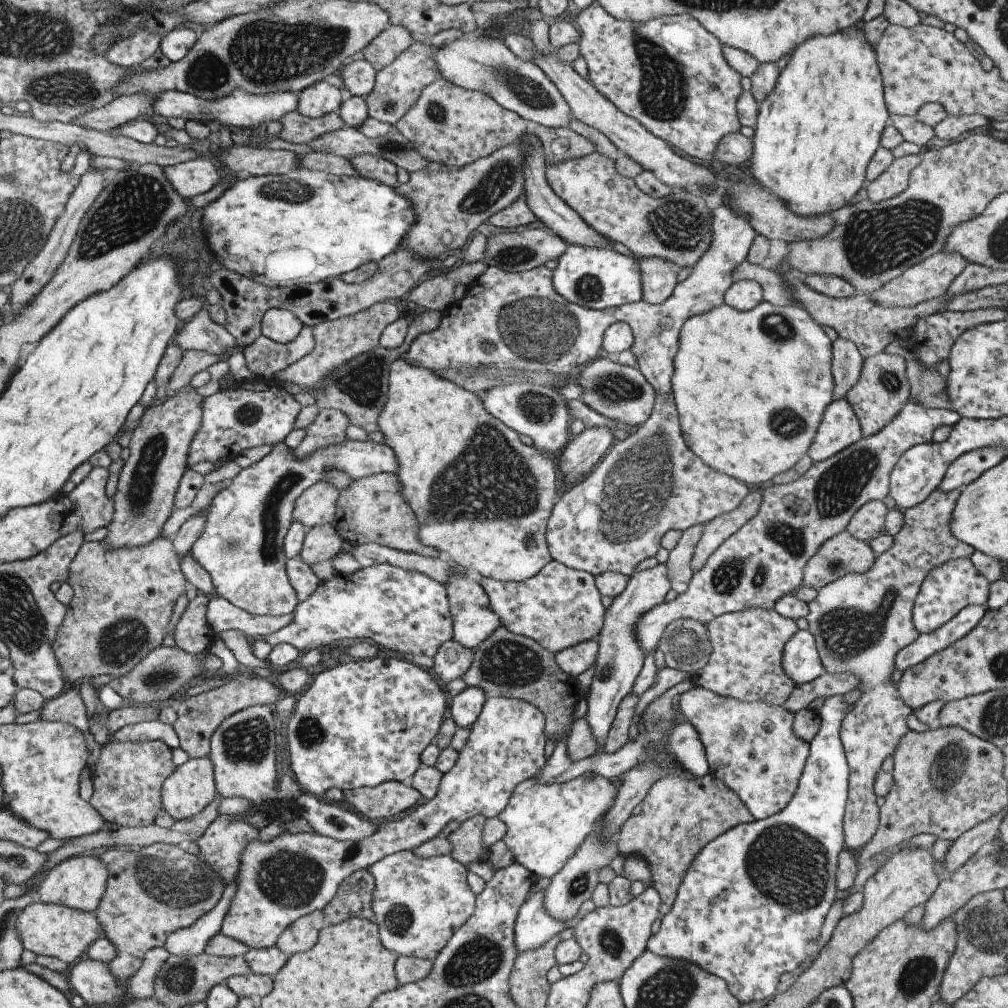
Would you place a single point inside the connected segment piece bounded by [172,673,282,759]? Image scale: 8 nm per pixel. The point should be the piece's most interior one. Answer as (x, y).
(198, 716)

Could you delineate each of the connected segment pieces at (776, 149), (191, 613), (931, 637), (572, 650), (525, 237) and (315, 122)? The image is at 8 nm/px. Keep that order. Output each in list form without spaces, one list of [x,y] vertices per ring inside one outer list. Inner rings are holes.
[[[846,28],[843,32],[837,32],[833,36],[815,36],[801,46],[794,48],[790,54],[789,61],[783,69],[779,71],[774,89],[758,105],[758,115],[754,124],[752,134],[752,153],[749,159],[752,178],[757,180],[757,185],[761,190],[766,190],[769,194],[775,195],[779,201],[798,217],[816,217],[817,215],[827,215],[825,212],[839,210],[843,208],[859,190],[861,185],[866,184],[866,168],[877,147],[880,146],[880,136],[884,126],[889,123],[890,114],[887,112],[884,103],[884,92],[880,72],[875,62],[874,50],[863,38],[862,30]]]
[[[197,592],[192,600],[188,600],[172,631],[177,648],[192,656],[207,650],[213,638],[205,618],[207,601],[207,596]]]
[[[986,605],[963,607],[953,618],[926,633],[918,633],[917,638],[902,648],[894,658],[894,668],[902,672],[916,665],[934,652],[943,650],[956,640],[963,638],[988,609]]]
[[[591,639],[556,652],[554,661],[563,672],[575,677],[585,672],[589,666],[593,666],[597,653],[597,643],[595,639]]]
[[[529,229],[522,232],[497,232],[485,237],[485,250],[482,261],[488,267],[497,267],[503,272],[523,272],[543,265],[547,260],[555,260],[565,249],[564,243],[554,232]]]
[[[295,112],[287,113],[278,120],[281,128],[273,138],[281,138],[289,144],[308,144],[322,134],[342,129],[345,124],[337,112],[324,114],[322,117],[307,118]]]

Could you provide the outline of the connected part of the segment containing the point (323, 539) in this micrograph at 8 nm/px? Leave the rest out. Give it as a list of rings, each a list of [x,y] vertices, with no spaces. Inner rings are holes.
[[[332,524],[315,525],[307,529],[297,556],[307,565],[331,560],[340,552],[341,541]]]

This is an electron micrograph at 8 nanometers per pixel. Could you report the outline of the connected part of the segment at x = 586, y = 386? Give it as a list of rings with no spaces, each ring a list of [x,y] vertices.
[[[594,358],[577,376],[577,384],[581,386],[579,399],[597,414],[602,414],[619,423],[623,429],[643,424],[653,408],[655,393],[653,387],[643,378],[637,367],[628,367],[616,363],[613,358]]]

